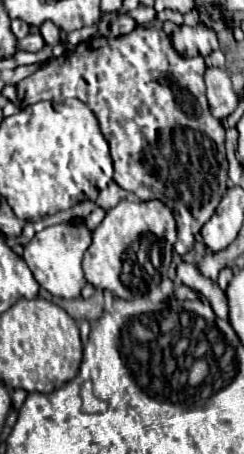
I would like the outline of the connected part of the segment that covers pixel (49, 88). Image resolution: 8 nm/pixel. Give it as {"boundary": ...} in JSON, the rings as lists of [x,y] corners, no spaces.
{"boundary":[[[155,18],[125,36],[97,36],[77,44],[59,58],[43,62],[31,76],[17,84],[17,102],[21,108],[47,98],[51,102],[61,102],[61,98],[79,98],[87,104],[97,116],[101,132],[109,142],[115,166],[113,180],[123,190],[133,192],[139,200],[161,200],[173,212],[177,222],[175,252],[185,254],[191,250],[195,234],[213,216],[227,192],[225,128],[209,110],[203,82],[205,70],[207,66],[203,56],[187,58],[177,52],[171,42],[171,34],[167,34],[163,30],[163,22]]]}

